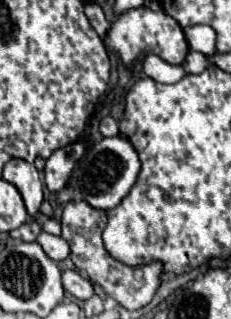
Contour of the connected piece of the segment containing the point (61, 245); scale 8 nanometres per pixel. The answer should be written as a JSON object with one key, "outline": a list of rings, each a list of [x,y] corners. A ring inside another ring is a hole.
{"outline":[[[40,232],[40,236],[36,238],[36,242],[42,246],[42,250],[54,260],[54,262],[60,262],[64,260],[68,254],[70,254],[70,248],[68,248],[68,242],[60,236],[52,236],[52,234],[46,234],[46,232]]]}

